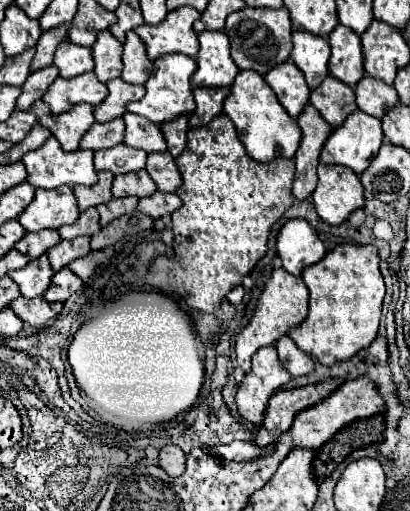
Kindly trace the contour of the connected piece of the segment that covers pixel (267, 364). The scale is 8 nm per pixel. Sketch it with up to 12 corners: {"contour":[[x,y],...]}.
{"contour":[[276,347],[252,355],[236,393],[238,415],[262,425],[270,397],[292,375]]}

